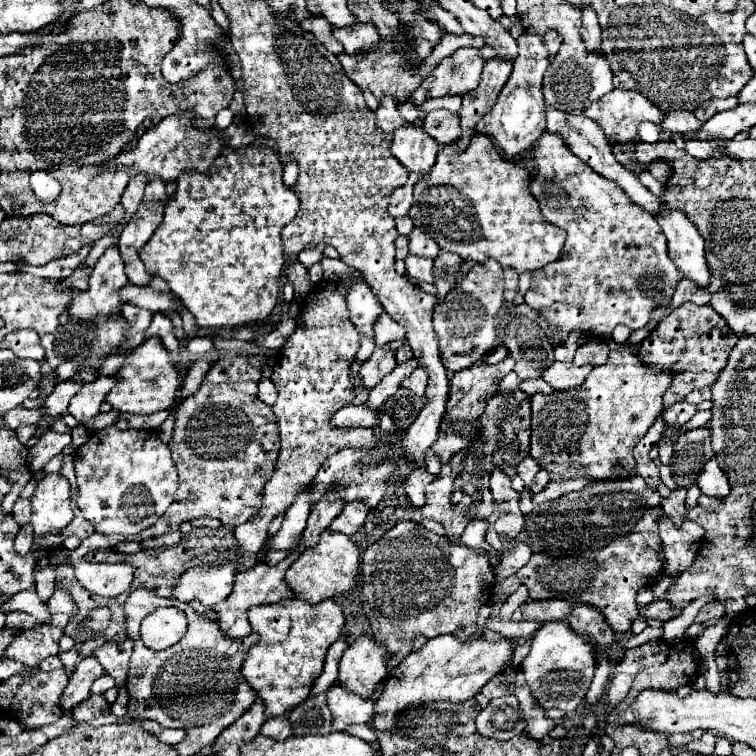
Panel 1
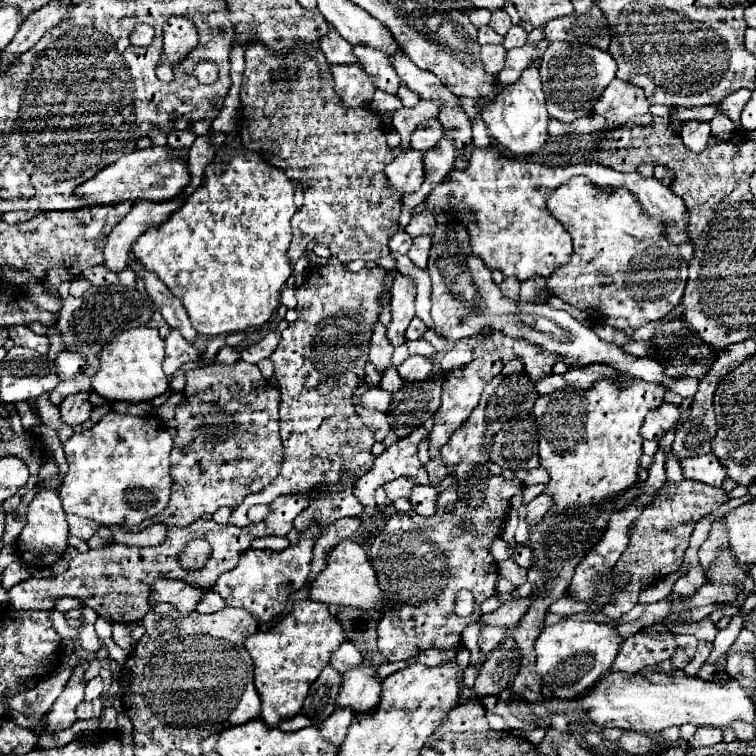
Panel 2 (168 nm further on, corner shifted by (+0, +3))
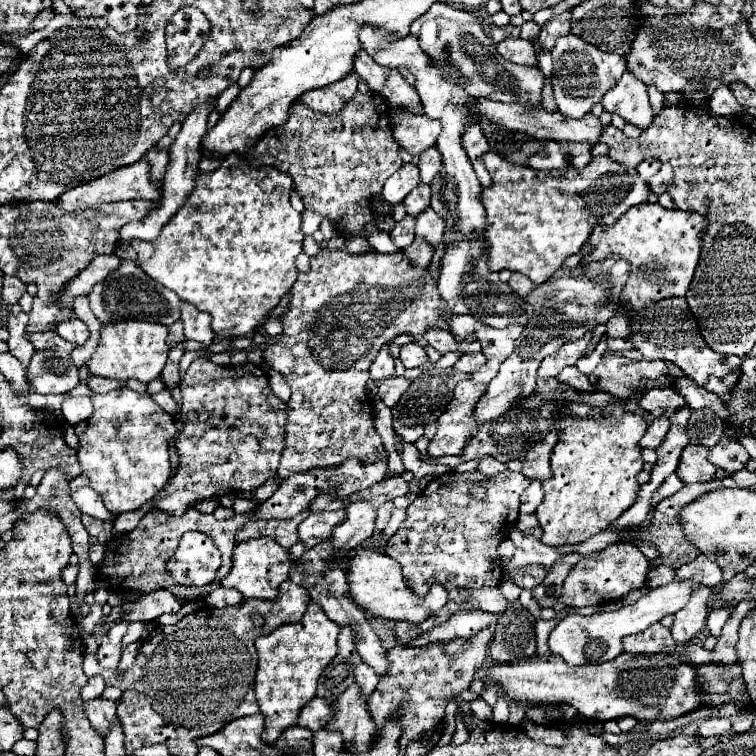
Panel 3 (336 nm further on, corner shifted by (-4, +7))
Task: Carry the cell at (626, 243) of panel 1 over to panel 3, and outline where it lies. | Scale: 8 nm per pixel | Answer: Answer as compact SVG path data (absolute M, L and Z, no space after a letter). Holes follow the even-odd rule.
M642 203L632 207L628 213L624 213L614 225L610 227L596 227L592 233L590 243L596 245L596 249L590 255L584 255L582 267L586 267L590 261L604 259L608 255L622 255L626 261L630 261L630 281L622 291L622 301L630 301L634 309L642 309L644 305L656 303L664 297L674 297L674 295L686 295L690 281L694 277L694 271L698 267L700 259L700 247L702 247L702 235L708 229L708 219L702 217L700 213L686 213L678 209L666 209L658 203Z

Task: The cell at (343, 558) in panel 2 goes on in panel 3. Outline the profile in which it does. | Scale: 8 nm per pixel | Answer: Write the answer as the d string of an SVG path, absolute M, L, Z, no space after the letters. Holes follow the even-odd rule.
M358 549L354 557L348 559L348 583L350 583L350 597L366 611L370 611L374 617L392 619L392 621L410 621L410 623L422 623L426 617L430 617L434 611L442 609L446 605L446 589L440 583L434 583L428 591L428 595L422 599L414 595L408 585L404 583L400 563L390 559L388 555L382 555L374 549Z

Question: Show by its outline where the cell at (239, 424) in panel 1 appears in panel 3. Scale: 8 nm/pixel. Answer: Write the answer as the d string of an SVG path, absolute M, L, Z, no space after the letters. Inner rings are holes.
M198 357L188 367L186 375L180 381L182 391L182 411L180 419L184 421L184 429L174 439L174 449L178 453L178 467L172 481L144 507L160 509L172 515L184 513L190 505L202 499L214 499L222 495L230 495L234 491L254 491L264 481L276 475L280 455L284 449L284 427L286 427L286 405L272 393L268 377L256 377L256 365L240 365L240 367L220 367L210 359ZM194 377L212 377L210 383L198 383Z

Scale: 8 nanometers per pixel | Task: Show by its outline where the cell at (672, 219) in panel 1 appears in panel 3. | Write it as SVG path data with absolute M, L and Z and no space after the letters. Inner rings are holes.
M488 151L484 165L494 181L492 189L484 189L480 197L486 207L488 269L518 271L536 285L548 281L566 257L578 253L596 225L612 225L630 207L646 203L650 193L636 169L622 167L610 157L594 157L584 171L558 173L514 165Z

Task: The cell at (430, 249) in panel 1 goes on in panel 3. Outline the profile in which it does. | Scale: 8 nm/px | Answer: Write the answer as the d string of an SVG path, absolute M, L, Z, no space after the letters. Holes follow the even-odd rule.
M418 183L404 199L404 207L408 215L418 215L430 205L430 185Z

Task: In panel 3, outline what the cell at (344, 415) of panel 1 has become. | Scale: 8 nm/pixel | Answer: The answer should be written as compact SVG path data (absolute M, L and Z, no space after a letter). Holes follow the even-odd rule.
M392 377L392 379L384 379L380 381L380 387L378 387L378 397L388 405L388 407L394 407L398 403L398 399L402 397L402 393L410 387L410 379L406 377Z

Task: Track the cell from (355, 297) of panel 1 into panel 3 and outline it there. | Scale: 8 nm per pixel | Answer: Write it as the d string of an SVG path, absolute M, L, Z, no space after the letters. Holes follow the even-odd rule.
M388 345L378 353L376 361L370 365L370 379L380 381L394 377L394 359L388 355Z

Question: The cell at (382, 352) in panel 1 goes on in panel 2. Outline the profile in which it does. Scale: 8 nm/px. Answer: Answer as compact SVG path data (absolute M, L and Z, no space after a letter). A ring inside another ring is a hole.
M400 275L394 281L390 293L392 293L392 319L390 319L390 325L386 327L386 337L388 337L390 345L396 349L406 341L404 331L406 331L410 319L414 317L416 289L408 277Z

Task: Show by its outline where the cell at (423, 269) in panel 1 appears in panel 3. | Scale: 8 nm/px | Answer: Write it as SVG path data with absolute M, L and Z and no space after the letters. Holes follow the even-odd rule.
M426 207L416 217L416 237L424 237L438 247L442 235L444 235L444 219L432 207Z

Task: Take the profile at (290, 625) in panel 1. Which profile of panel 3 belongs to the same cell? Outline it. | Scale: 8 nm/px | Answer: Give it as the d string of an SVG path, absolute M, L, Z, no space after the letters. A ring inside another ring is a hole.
M308 603L308 609L302 621L292 625L282 625L270 635L262 635L256 639L258 651L258 671L256 671L256 701L260 705L260 713L264 715L264 731L260 739L266 745L272 745L284 729L298 723L298 715L302 707L316 695L318 679L324 667L336 655L336 639L340 627L326 617L320 605Z

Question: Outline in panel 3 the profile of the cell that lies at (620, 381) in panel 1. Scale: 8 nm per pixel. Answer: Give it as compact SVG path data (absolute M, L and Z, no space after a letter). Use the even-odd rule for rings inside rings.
M568 403L568 411L572 411L572 417L564 417L564 421L556 421L556 429L560 429L560 441L556 443L552 457L550 457L550 467L552 467L552 477L544 481L544 501L536 509L538 523L542 527L542 537L540 541L550 547L566 547L566 545L578 545L586 541L588 537L610 529L610 525L636 501L638 493L638 483L636 475L642 471L642 453L638 447L638 441L644 437L648 429L648 421L642 415L628 413L624 403L614 403L606 405L602 409L612 409L616 417L610 417L608 421L592 421L588 417L588 405L584 403Z

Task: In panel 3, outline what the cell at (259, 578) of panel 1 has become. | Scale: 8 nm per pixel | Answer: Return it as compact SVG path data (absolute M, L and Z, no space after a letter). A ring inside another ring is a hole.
M256 537L238 543L234 547L232 561L232 571L222 579L222 587L234 587L246 599L274 599L278 595L278 585L288 579L288 571L292 567L288 551L282 549L272 537Z

